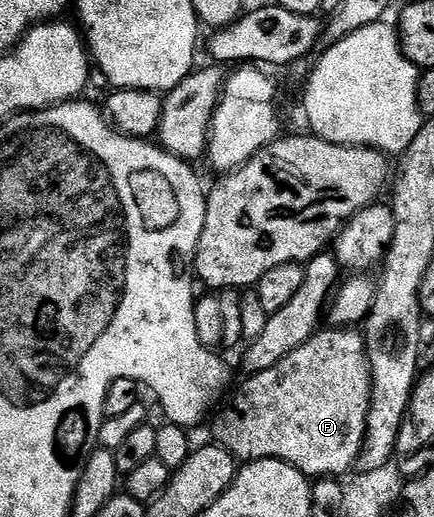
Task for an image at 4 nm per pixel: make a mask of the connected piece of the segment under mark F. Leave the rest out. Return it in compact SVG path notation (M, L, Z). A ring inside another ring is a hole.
M330 326L330 329L315 332L312 339L288 354L288 358L280 358L276 366L268 366L268 370L256 372L245 377L242 389L229 397L228 403L217 413L218 421L214 424L214 432L217 443L227 448L233 454L234 459L239 462L249 462L252 460L282 460L286 464L291 464L296 470L303 472L307 478L342 478L345 472L354 472L358 455L364 446L364 434L368 426L368 412L374 394L374 373L370 368L370 356L366 353L366 338L361 331L350 326Z

